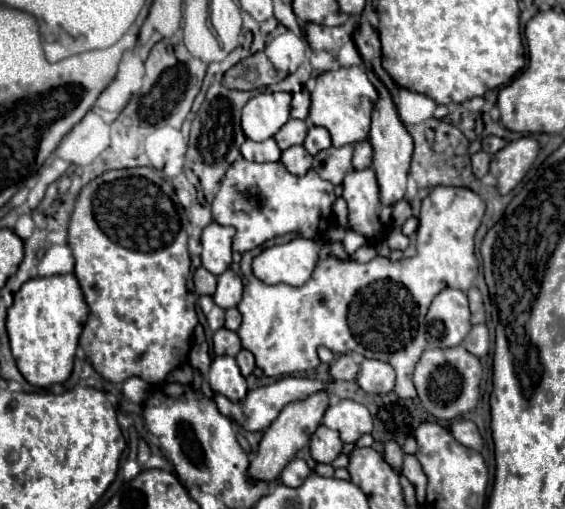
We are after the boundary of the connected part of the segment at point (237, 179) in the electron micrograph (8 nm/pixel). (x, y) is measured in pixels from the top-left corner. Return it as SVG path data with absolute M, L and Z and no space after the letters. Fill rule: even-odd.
M238 157L220 181L220 191L212 203L212 215L220 225L232 225L236 229L232 249L244 253L286 233L296 233L304 239L322 239L324 233L336 225L332 217L334 201L334 185L324 181L314 169L296 177L288 173L280 161L252 163Z

